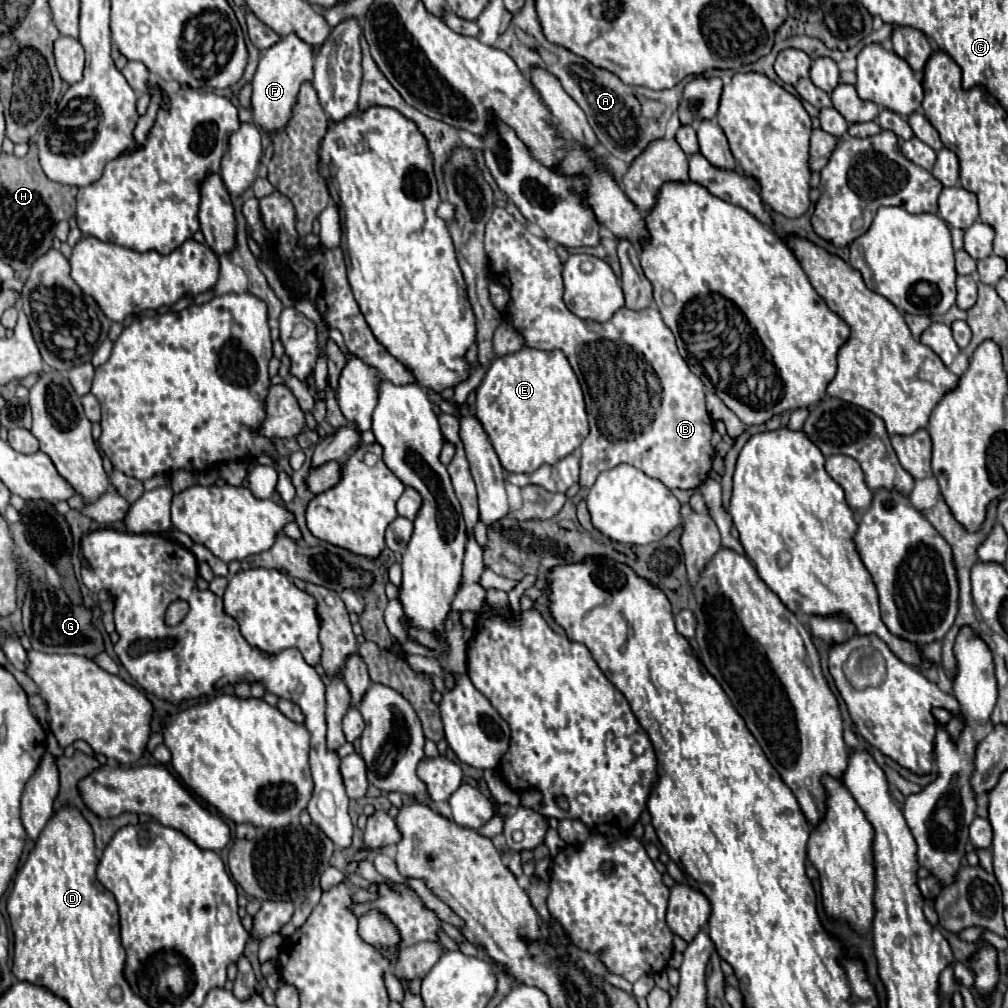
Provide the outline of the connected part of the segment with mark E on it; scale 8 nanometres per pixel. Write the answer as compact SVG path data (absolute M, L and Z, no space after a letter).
M525 347L517 353L497 357L487 369L483 383L477 389L475 415L483 423L491 443L495 443L495 451L505 471L509 473L533 473L541 465L553 465L559 459L571 455L583 439L589 435L587 411L583 401L583 391L573 373L563 351L539 351Z

